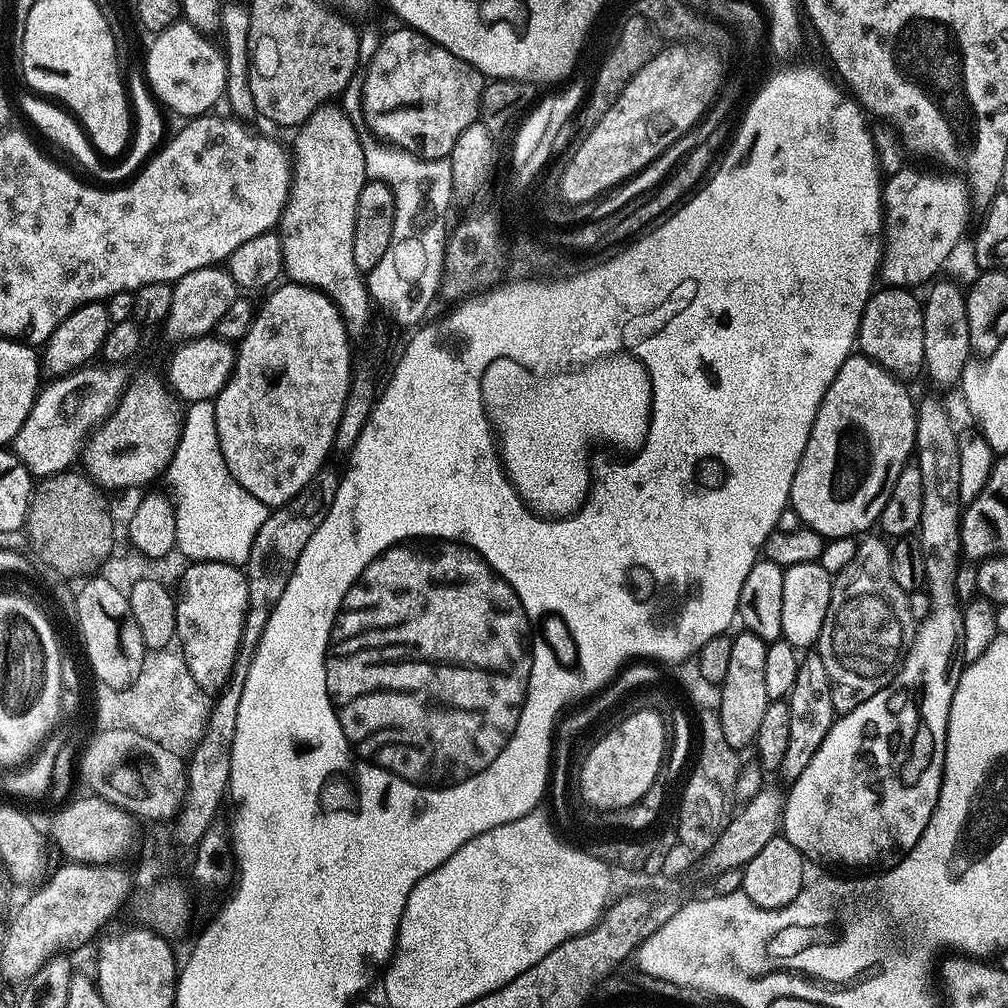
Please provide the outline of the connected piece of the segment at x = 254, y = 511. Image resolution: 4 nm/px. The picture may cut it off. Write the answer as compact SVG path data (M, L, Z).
M193 400L187 405L178 442L166 473L172 487L170 499L176 508L176 548L189 561L217 560L247 565L250 546L262 530L269 509L254 494L242 490L222 458L216 425L216 406L210 400Z

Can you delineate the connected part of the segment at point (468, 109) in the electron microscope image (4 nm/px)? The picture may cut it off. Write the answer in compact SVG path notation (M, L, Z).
M396 26L389 36L380 41L378 50L370 58L372 73L364 81L366 93L366 116L373 124L375 135L381 141L420 156L424 160L442 160L451 157L454 142L458 142L462 130L480 119L480 99L486 83L482 75L470 62L450 54L441 44L436 44L420 32L407 26Z

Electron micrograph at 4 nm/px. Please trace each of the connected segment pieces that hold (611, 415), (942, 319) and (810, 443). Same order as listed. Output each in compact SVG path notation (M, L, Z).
M596 362L585 367L588 369L585 372L578 373L577 376L560 376L557 380L532 380L534 376L531 371L516 372L516 376L512 376L512 380L508 380L508 392L504 392L504 380L500 380L500 384L496 384L496 368L492 368L492 372L488 372L488 380L480 380L480 393L484 399L484 406L488 409L489 417L494 421L495 431L498 433L498 447L505 471L525 503L545 517L563 518L571 516L573 512L578 511L580 505L584 503L584 499L587 498L590 483L588 443L591 440L605 440L606 443L613 444L616 448L629 448L628 450L635 450L644 445L644 439L648 433L648 424L652 420L652 377L644 369L643 364L636 362L633 363L633 368L625 376L616 376L613 380L607 380L608 368L606 365L607 363L604 362Z
M945 278L931 283L923 299L923 352L927 376L940 384L957 383L970 359L969 323L966 319L966 294Z
M853 354L842 362L842 370L834 374L834 382L830 382L830 390L826 390L826 398L818 406L818 414L814 418L814 426L810 438L806 442L806 450L802 454L802 462L798 462L798 470L794 474L794 482L790 486L790 506L800 515L801 525L812 528L820 536L835 538L837 536L859 537L867 533L868 528L879 521L882 510L886 506L886 498L890 498L890 490L894 490L894 482L898 482L898 474L910 463L916 447L916 405L908 393L909 385L895 377L882 366L878 366L872 359L863 354Z

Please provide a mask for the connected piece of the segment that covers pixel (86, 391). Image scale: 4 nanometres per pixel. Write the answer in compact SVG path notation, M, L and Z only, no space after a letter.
M122 362L85 365L41 387L12 450L36 478L47 478L73 467L89 436L107 420L121 400L132 374Z

